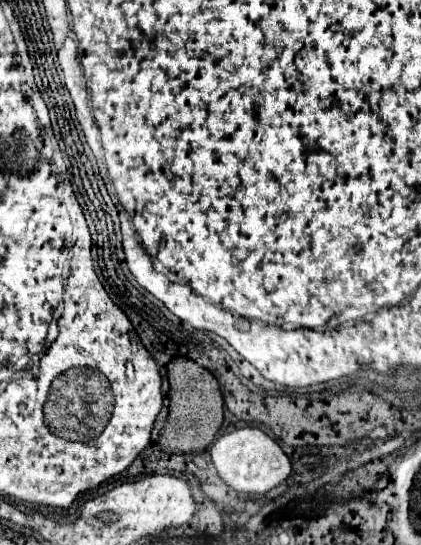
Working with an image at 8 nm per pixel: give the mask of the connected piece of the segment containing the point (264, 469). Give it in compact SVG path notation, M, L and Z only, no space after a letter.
M244 427L232 433L222 435L210 449L212 453L212 463L218 471L218 475L236 491L244 493L256 493L264 495L270 489L278 487L282 481L286 481L292 473L290 459L286 453L280 449L280 445L268 437L262 429L258 427Z

